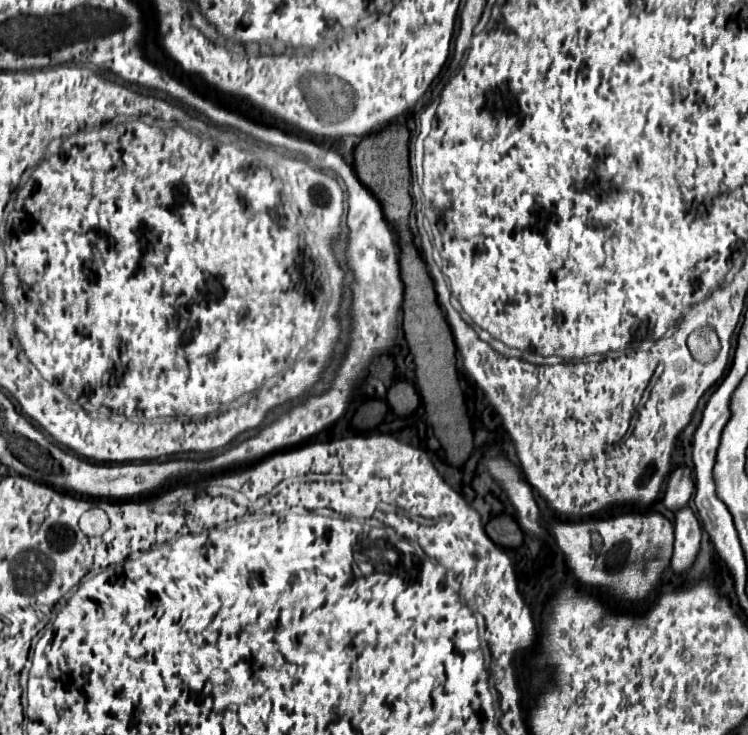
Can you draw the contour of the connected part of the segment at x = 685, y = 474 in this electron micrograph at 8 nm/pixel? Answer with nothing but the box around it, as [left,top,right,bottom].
[664,466,694,512]

